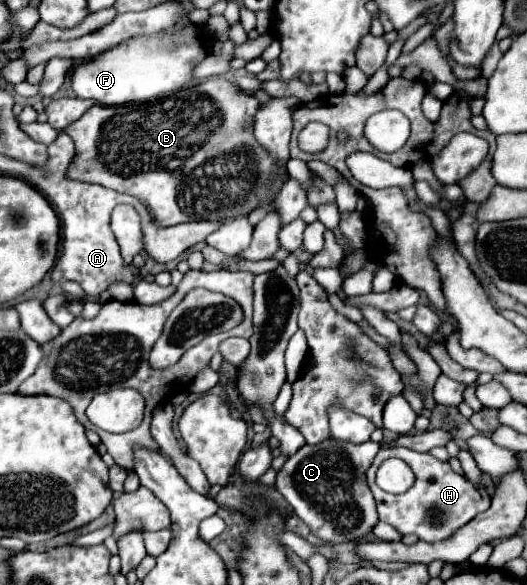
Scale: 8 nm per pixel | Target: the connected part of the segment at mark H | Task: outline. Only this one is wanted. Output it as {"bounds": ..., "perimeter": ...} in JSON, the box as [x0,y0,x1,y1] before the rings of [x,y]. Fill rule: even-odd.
{"bounds":[366,448,490,542],"perimeter":[[[382,448],[376,454],[370,470],[366,472],[366,478],[368,478],[368,486],[376,500],[378,518],[382,522],[388,522],[390,526],[394,526],[402,536],[416,534],[424,542],[440,542],[440,540],[452,536],[458,528],[468,524],[476,514],[488,510],[488,506],[490,506],[490,496],[484,488],[480,488],[480,486],[472,484],[468,478],[456,474],[448,462],[440,462],[432,454],[414,452],[410,448]],[[392,456],[404,460],[416,476],[414,486],[404,494],[384,492],[376,484],[376,468],[386,458],[392,458]],[[368,474],[370,474],[370,478],[368,478]]]}

